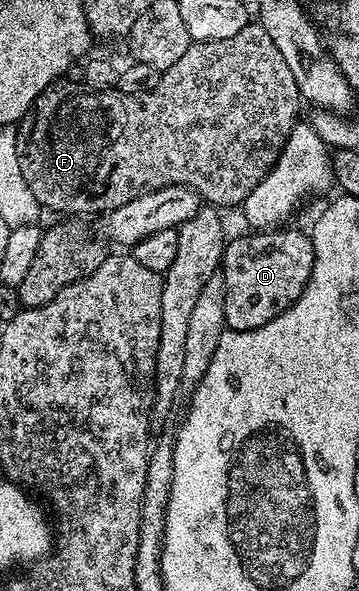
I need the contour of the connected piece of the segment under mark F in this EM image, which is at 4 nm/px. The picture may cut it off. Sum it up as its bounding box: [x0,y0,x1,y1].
[17,25,301,215]

